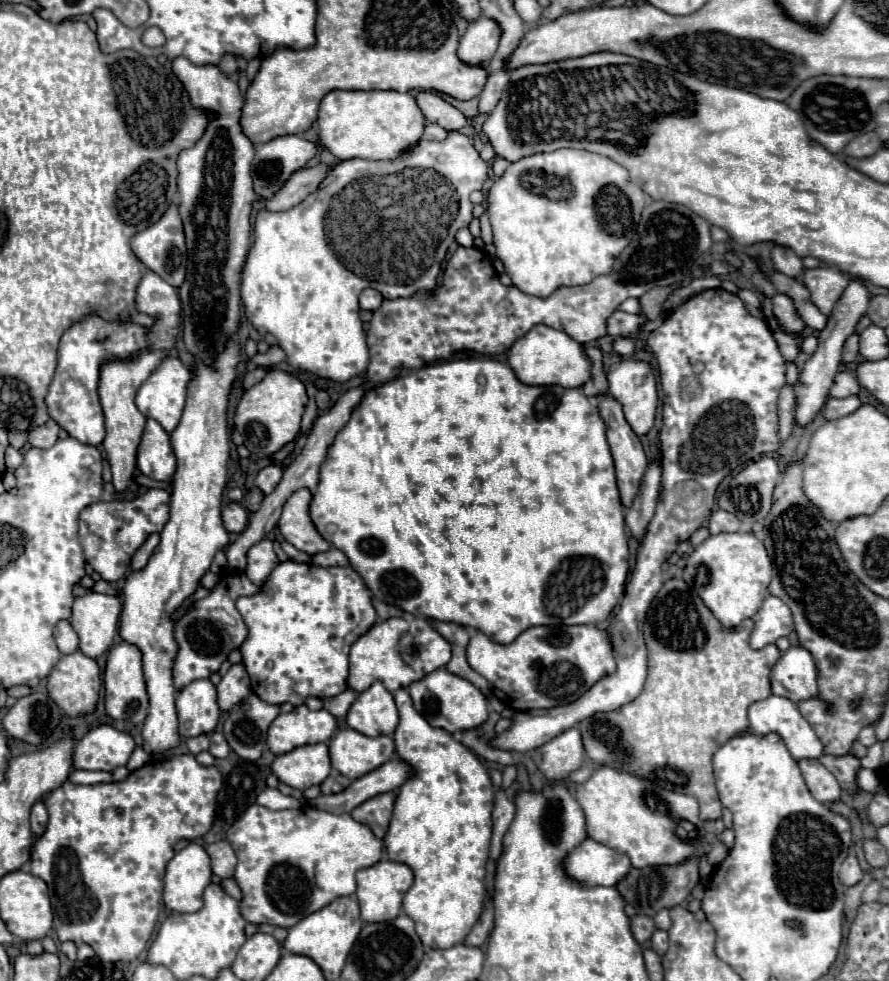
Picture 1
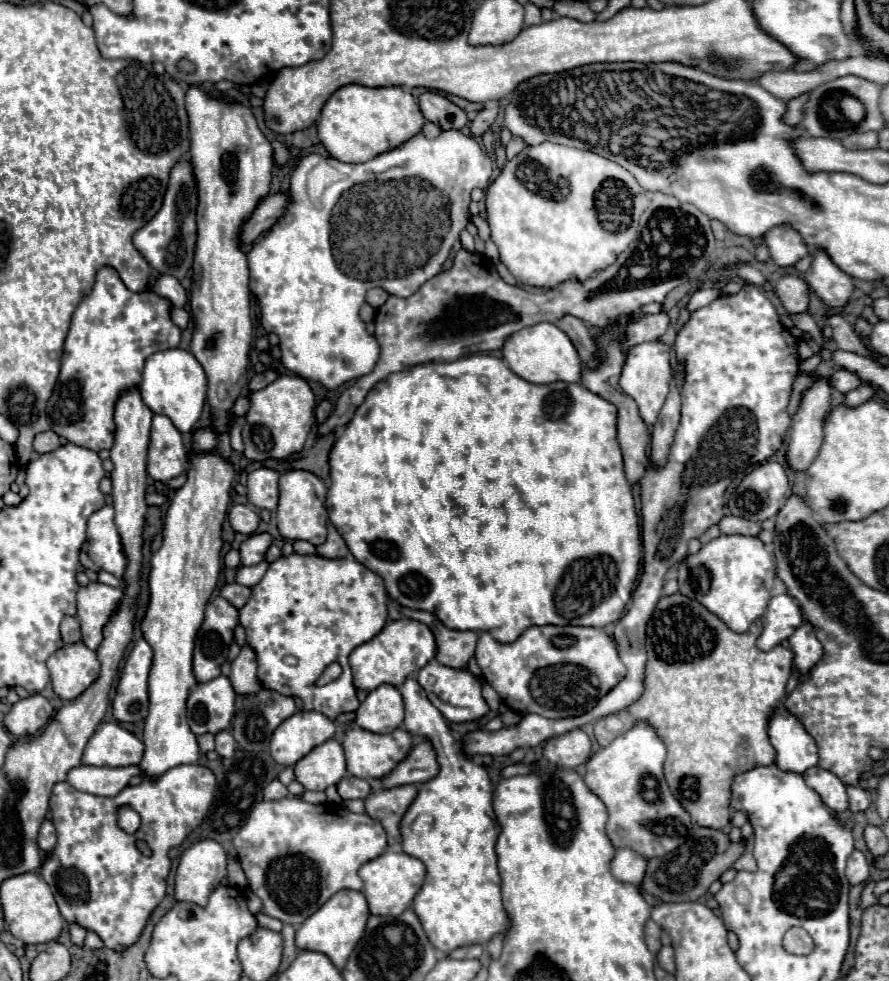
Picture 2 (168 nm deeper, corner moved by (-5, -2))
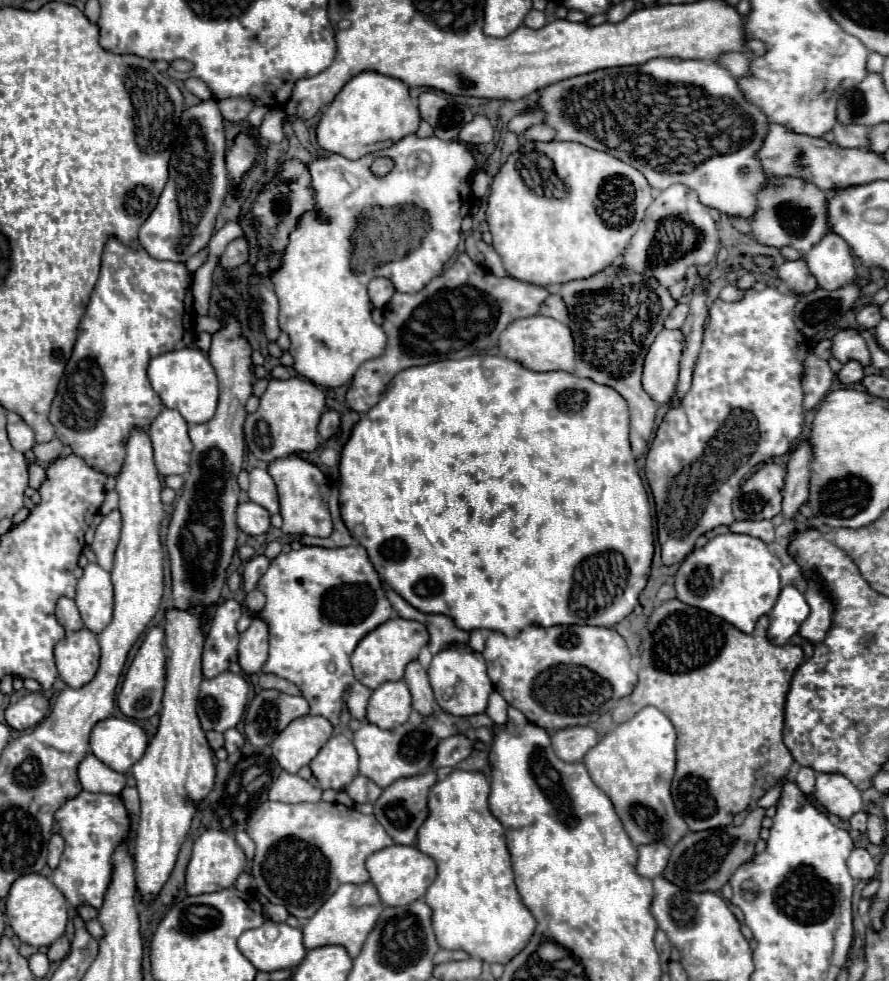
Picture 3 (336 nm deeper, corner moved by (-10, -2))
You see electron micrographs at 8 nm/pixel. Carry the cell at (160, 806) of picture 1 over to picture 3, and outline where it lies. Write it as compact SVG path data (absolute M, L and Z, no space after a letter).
M81 792L79 796L67 800L55 814L59 824L59 834L65 840L65 850L59 868L53 872L53 884L63 892L63 896L79 908L81 904L91 904L101 908L105 890L111 882L111 856L119 842L127 838L129 818L119 796Z

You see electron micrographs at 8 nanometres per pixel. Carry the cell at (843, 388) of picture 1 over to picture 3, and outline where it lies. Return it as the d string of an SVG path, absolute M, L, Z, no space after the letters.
M849 360L849 362L845 362L843 364L843 368L839 370L839 380L845 384L845 386L849 386L849 384L855 384L855 382L861 382L863 380L863 364L861 362L857 362L857 360Z

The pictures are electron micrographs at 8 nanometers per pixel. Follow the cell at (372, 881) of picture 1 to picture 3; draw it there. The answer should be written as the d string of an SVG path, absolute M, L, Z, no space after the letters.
M393 844L371 854L367 858L367 870L385 906L405 906L415 902L417 898L423 898L425 890L431 886L437 874L437 866L431 856L421 852L417 846L401 846L401 844Z

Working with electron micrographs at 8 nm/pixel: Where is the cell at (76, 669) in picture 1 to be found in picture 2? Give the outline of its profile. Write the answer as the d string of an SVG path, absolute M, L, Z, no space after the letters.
M82 642L62 646L48 658L48 670L52 676L54 692L70 702L90 688L100 676L100 662L96 652Z

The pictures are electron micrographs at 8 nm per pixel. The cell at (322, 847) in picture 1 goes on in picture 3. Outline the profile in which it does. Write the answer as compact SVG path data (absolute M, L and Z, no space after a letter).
M267 800L253 812L247 824L247 834L257 844L253 858L251 874L255 878L255 888L269 898L271 904L281 904L289 914L307 920L311 918L341 884L363 884L369 880L365 868L367 856L393 844L393 838L381 828L375 816L365 816L355 808L347 808L339 802L303 802L303 804L285 804Z

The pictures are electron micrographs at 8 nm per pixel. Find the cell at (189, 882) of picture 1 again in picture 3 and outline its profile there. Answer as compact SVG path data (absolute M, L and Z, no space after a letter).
M205 830L193 844L193 854L191 862L187 866L187 882L185 890L187 894L207 894L207 892L217 892L235 886L237 876L245 870L247 858L245 852L239 848L233 836L227 832L217 832L217 830Z

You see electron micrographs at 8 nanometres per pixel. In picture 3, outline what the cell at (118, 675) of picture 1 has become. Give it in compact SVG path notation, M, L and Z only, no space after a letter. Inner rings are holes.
M153 626L147 632L139 652L135 654L135 658L125 674L119 698L117 698L117 704L127 718L133 718L133 720L151 718L153 714L157 714L161 710L161 698L163 698L163 688L165 688L165 664L167 664L165 630L161 626ZM157 698L159 698L159 702L157 702Z

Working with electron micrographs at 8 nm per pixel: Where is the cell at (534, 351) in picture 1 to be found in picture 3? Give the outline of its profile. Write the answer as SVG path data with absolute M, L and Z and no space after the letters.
M541 314L513 320L513 324L509 324L509 328L505 328L505 332L501 332L499 336L499 352L505 358L517 360L535 372L551 372L551 370L573 372L575 368L575 350L569 328L559 320Z

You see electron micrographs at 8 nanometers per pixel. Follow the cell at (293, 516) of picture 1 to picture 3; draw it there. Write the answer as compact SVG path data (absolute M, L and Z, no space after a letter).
M289 456L289 458L279 458L279 460L269 462L267 472L271 474L277 486L277 492L279 492L281 516L283 516L281 530L285 534L307 534L307 536L325 538L333 532L333 522L331 522L329 508L327 508L331 484L327 476L323 478L323 472L315 464L299 456Z

